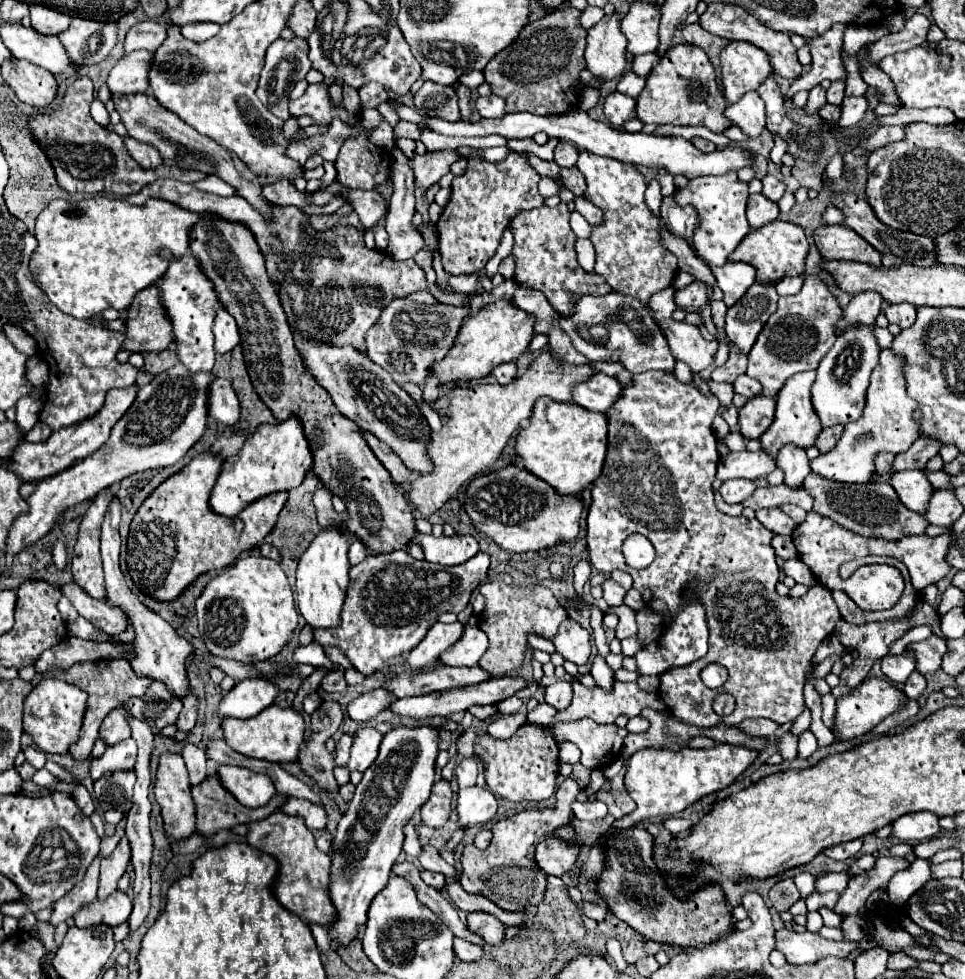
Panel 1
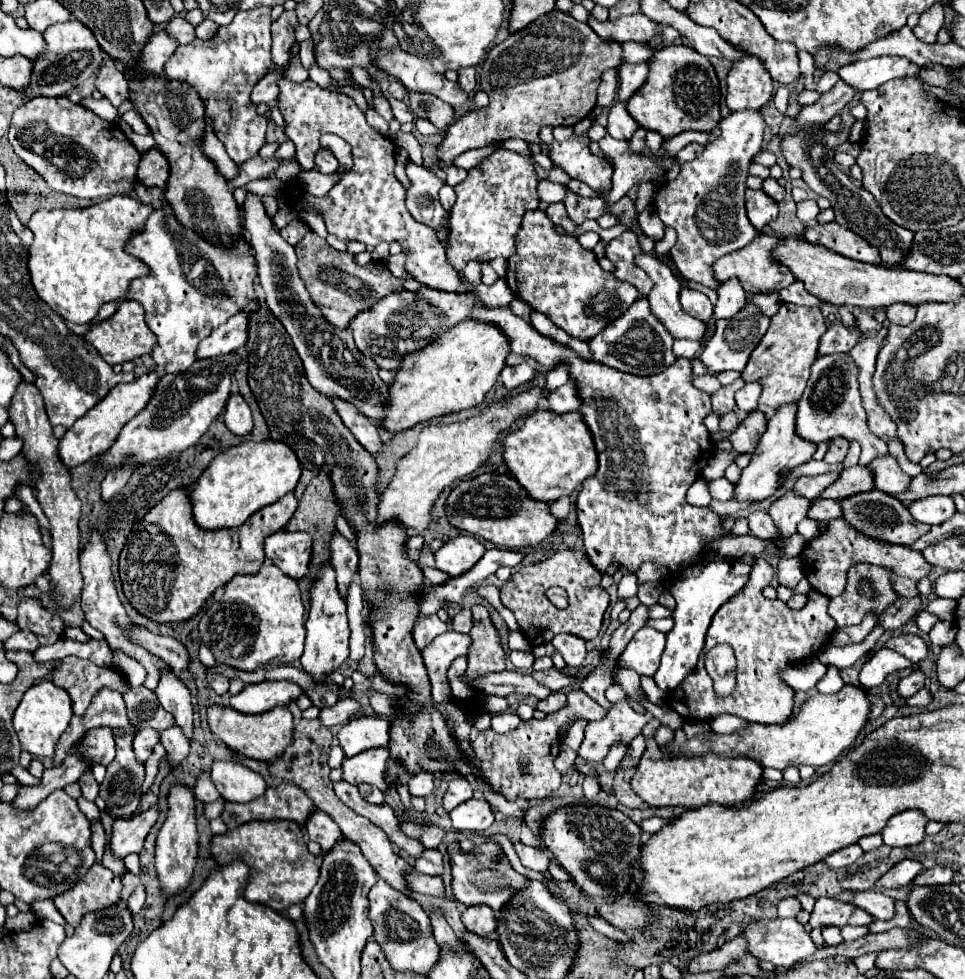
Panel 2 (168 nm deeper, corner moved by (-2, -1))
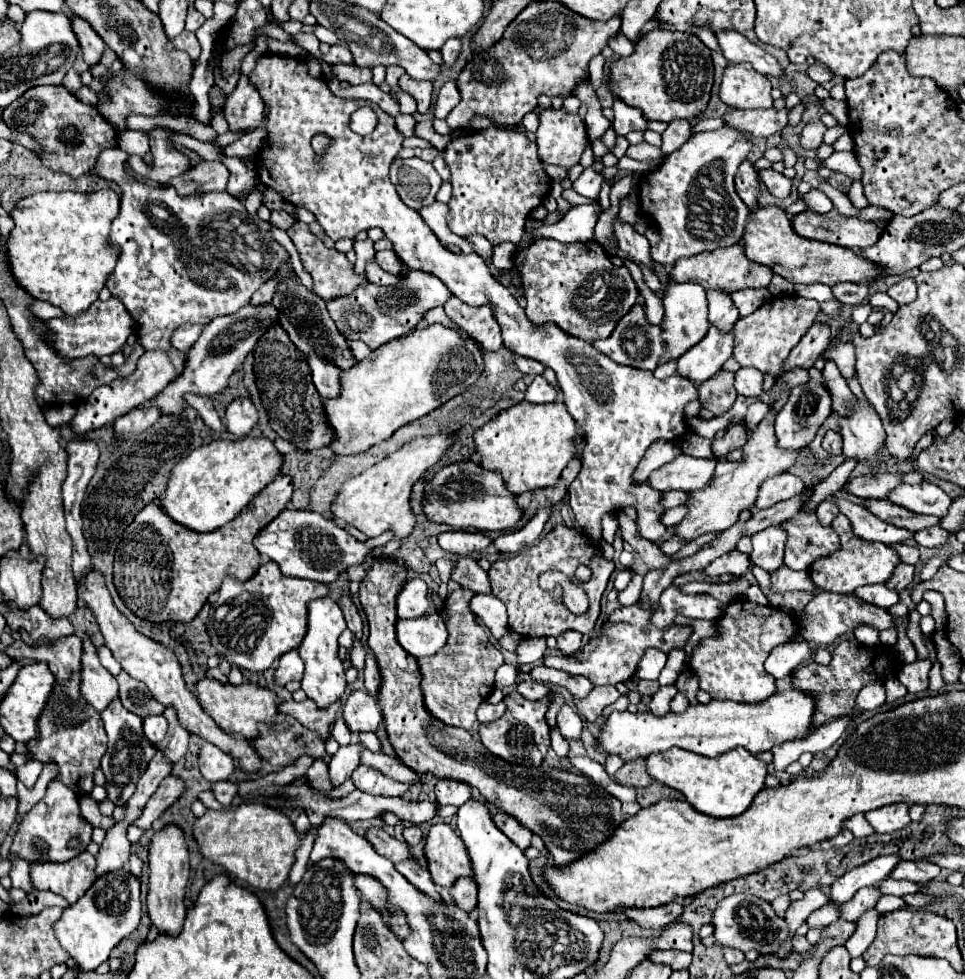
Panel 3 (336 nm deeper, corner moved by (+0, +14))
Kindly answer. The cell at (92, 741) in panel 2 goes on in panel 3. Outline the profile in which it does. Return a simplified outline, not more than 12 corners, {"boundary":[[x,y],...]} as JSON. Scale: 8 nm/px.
{"boundary":[[76,677],[54,689],[28,759],[58,765],[78,797],[106,753],[100,713],[76,701]]}

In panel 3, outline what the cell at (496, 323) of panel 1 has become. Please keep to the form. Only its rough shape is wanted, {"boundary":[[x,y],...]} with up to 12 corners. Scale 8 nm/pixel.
{"boundary":[[428,325],[340,373],[334,455],[466,391],[482,349]]}

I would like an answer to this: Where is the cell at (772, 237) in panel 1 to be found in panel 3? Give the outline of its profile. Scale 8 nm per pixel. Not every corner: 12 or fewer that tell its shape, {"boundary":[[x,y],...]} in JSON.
{"boundary":[[744,247],[678,259],[674,283],[736,293],[766,287],[772,271]]}

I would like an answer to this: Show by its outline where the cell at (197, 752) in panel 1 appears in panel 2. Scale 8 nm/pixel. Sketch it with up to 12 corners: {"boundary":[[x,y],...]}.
{"boundary":[[204,772],[194,784],[194,794],[202,802],[220,798],[210,780],[204,780]]}

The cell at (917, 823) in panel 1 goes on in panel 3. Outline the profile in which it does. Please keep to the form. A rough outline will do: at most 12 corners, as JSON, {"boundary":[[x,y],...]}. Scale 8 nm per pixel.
{"boundary":[[892,803],[864,813],[876,833],[910,823],[908,805]]}

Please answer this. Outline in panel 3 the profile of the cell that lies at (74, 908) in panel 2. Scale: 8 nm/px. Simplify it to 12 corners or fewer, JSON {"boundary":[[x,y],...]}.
{"boundary":[[94,855],[30,865],[30,883],[74,903],[96,881]]}

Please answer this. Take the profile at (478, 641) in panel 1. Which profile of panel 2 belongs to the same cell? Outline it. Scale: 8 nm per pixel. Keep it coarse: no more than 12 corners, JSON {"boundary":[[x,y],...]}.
{"boundary":[[456,630],[422,650],[432,682],[432,700],[451,698],[448,668],[466,656],[470,636]]}

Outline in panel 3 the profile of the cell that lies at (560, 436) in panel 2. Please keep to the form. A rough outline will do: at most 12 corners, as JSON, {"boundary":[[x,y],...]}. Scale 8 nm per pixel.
{"boundary":[[522,401],[476,429],[480,467],[518,495],[576,455],[564,403]]}

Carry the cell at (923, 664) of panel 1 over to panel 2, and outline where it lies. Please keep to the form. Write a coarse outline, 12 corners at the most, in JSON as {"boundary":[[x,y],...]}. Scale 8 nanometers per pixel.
{"boundary":[[894,636],[886,646],[912,664],[920,664],[930,652],[920,636]]}

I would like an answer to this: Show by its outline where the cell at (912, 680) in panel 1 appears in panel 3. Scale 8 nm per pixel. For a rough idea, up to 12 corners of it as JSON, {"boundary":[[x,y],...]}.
{"boundary":[[930,659],[902,665],[898,681],[910,691],[928,689]]}

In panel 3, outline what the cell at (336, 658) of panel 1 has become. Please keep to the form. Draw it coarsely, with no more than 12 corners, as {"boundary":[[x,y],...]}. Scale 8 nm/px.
{"boundary":[[372,651],[365,660],[364,687],[372,697],[380,689],[380,671]]}

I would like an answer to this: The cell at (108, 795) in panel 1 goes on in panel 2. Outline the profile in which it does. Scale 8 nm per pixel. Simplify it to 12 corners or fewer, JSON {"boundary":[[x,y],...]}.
{"boundary":[[114,728],[116,758],[100,798],[114,816],[138,808],[144,766],[130,730]]}

